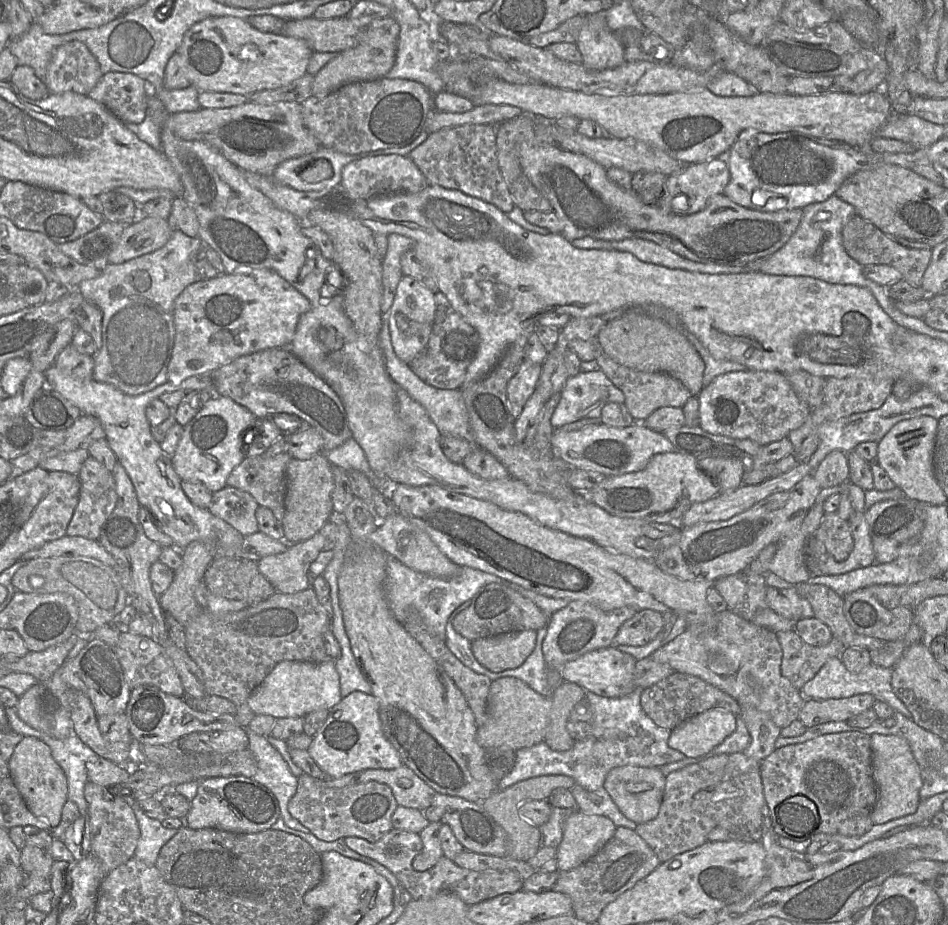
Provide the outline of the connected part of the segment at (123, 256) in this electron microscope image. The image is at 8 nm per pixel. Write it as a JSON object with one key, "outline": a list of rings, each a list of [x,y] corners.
{"outline":[[[138,217],[127,226],[108,256],[109,264],[122,264],[162,248],[170,239],[174,227],[168,219]]]}

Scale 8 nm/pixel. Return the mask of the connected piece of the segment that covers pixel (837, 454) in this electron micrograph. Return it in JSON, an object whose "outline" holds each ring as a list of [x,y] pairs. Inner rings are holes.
{"outline":[[[833,450],[816,466],[812,474],[822,489],[838,487],[849,481],[847,453]]]}

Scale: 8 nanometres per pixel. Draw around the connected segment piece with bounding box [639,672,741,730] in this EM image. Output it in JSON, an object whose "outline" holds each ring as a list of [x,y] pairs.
{"outline":[[[674,672],[656,684],[640,691],[641,707],[646,715],[661,728],[673,730],[686,720],[708,710],[728,711],[739,715],[738,702],[724,691],[689,674]]]}

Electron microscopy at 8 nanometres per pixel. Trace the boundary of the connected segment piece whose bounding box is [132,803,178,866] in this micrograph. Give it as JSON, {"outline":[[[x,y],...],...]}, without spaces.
{"outline":[[[135,803],[132,805],[140,828],[140,839],[134,857],[145,864],[155,865],[159,852],[177,832],[178,829],[167,829],[158,819],[150,818]]]}

